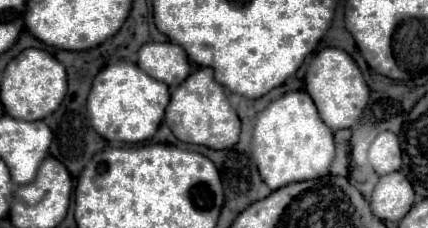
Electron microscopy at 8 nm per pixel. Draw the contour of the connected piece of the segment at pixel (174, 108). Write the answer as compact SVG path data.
M200 67L196 69L182 85L178 85L172 93L170 105L166 107L164 123L172 129L172 133L184 143L206 145L210 149L230 149L238 143L242 123L232 109L224 87L214 81L214 71Z

